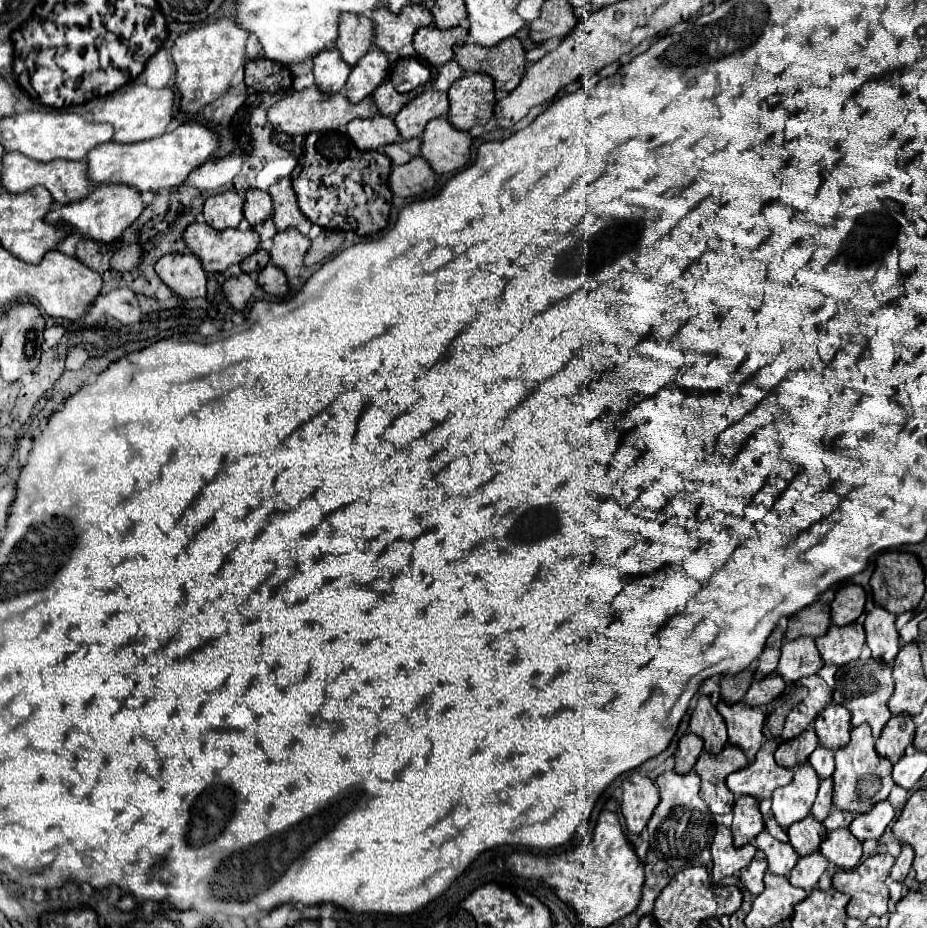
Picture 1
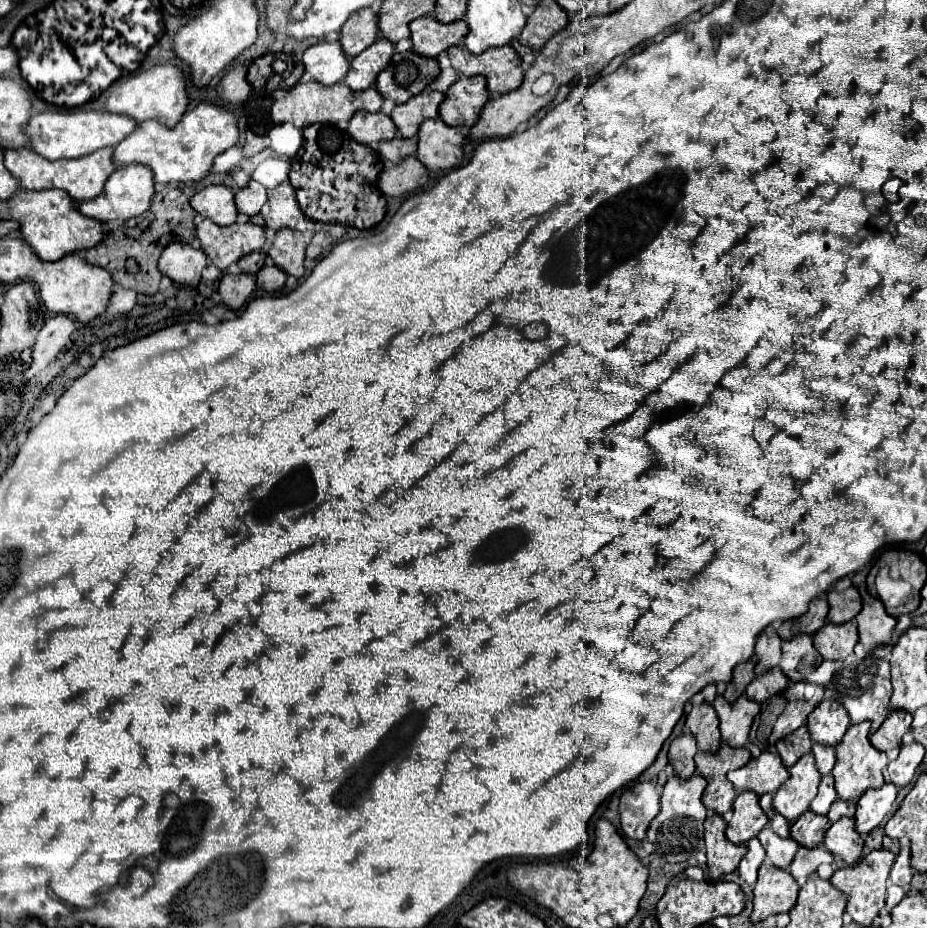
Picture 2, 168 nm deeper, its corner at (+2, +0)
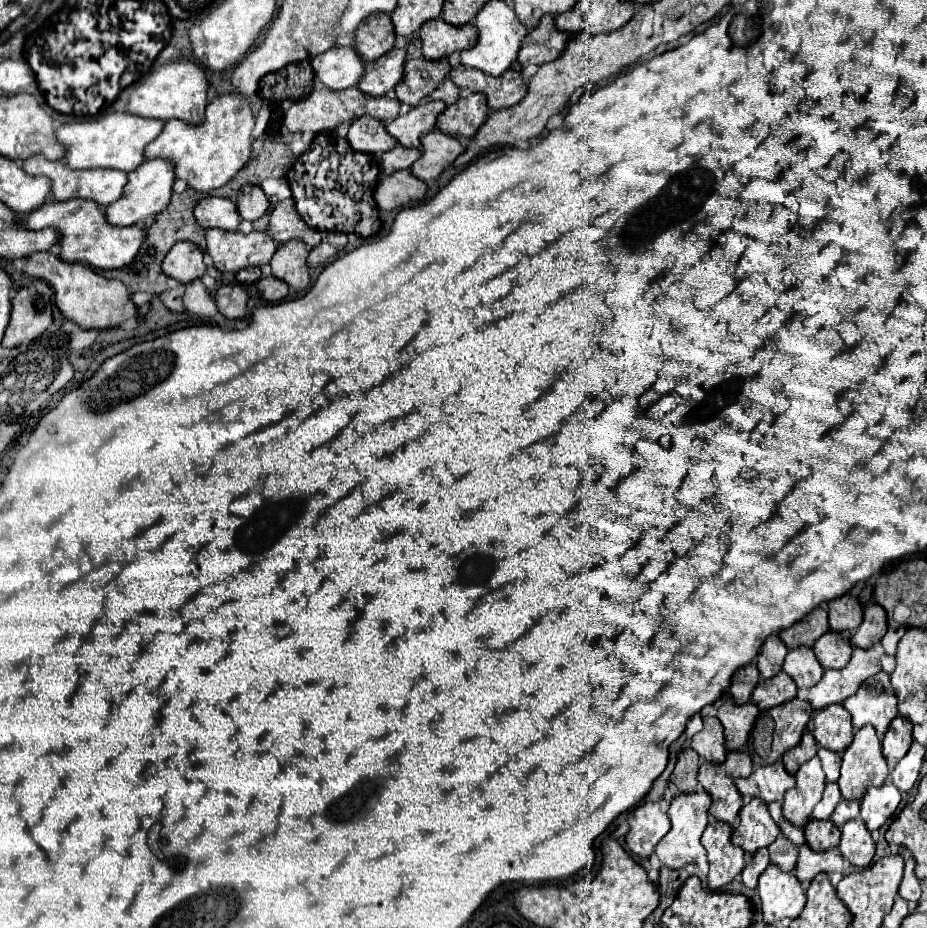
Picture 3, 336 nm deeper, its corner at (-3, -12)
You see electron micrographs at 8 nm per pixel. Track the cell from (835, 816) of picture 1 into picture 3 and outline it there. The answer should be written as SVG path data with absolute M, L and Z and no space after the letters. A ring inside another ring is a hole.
M841 800L839 806L835 808L835 812L831 814L831 820L839 828L843 828L845 822L849 822L849 820L853 820L853 818L859 816L859 804L861 804L859 800Z

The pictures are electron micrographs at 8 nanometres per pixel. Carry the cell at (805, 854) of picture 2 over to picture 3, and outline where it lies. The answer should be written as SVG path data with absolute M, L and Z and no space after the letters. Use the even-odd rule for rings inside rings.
M807 844L799 846L799 860L795 866L795 876L803 884L803 888L807 888L819 872L831 874L831 872L841 872L841 870L843 870L843 858L839 852L835 850L813 852Z

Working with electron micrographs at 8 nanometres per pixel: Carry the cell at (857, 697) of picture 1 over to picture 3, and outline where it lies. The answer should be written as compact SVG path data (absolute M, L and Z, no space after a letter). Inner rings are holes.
M877 672L875 676L867 678L855 696L849 696L843 702L843 708L853 718L853 728L861 728L865 724L873 724L877 736L883 738L891 720L899 714L897 712L897 696L891 688L889 674Z

